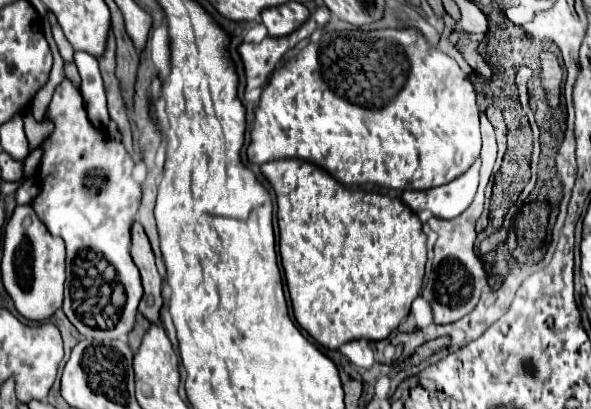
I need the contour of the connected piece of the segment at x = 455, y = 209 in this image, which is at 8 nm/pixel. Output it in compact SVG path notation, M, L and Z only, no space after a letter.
M475 159L475 163L451 183L427 191L405 191L403 201L415 213L427 209L439 219L455 219L469 207L469 203L475 197L479 185L479 169L481 169L481 159Z

